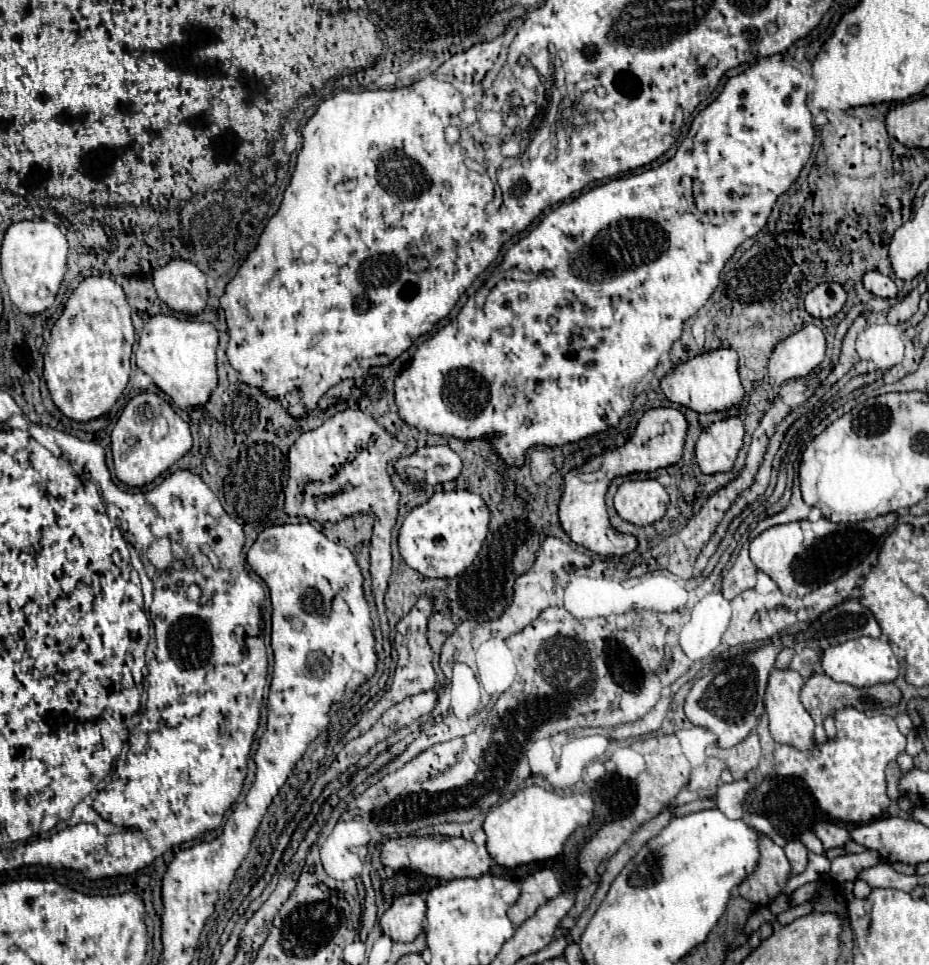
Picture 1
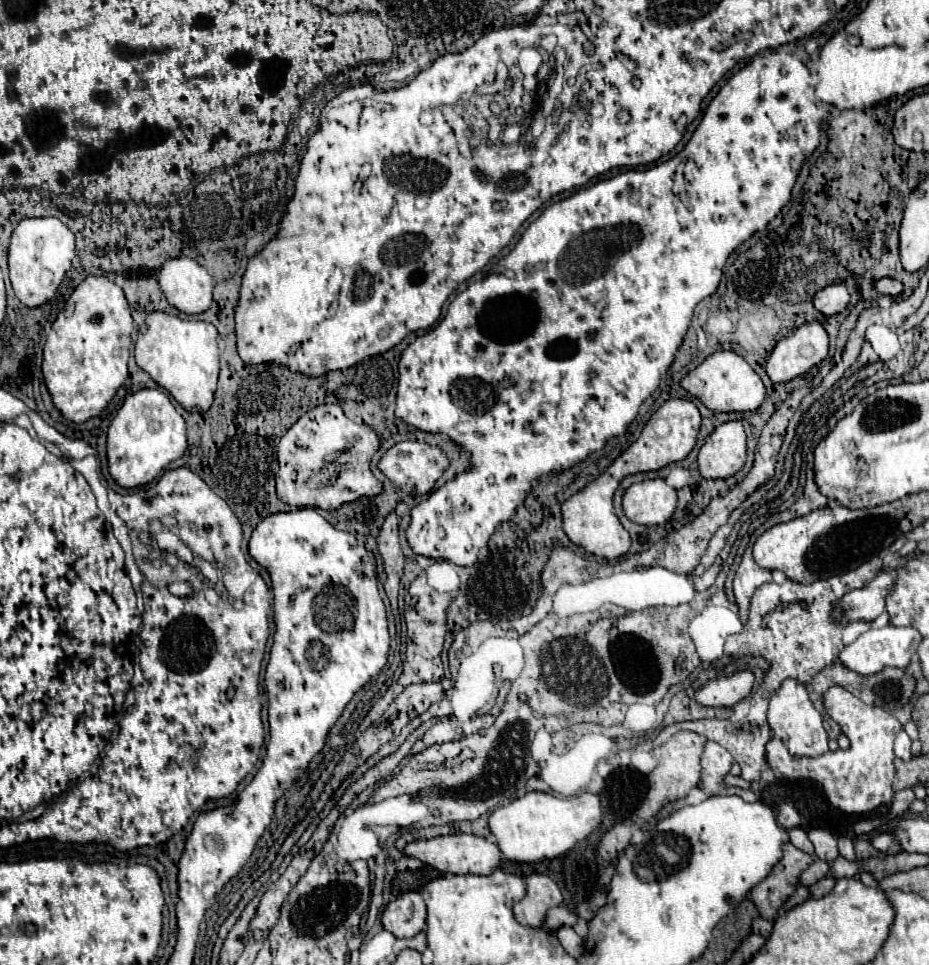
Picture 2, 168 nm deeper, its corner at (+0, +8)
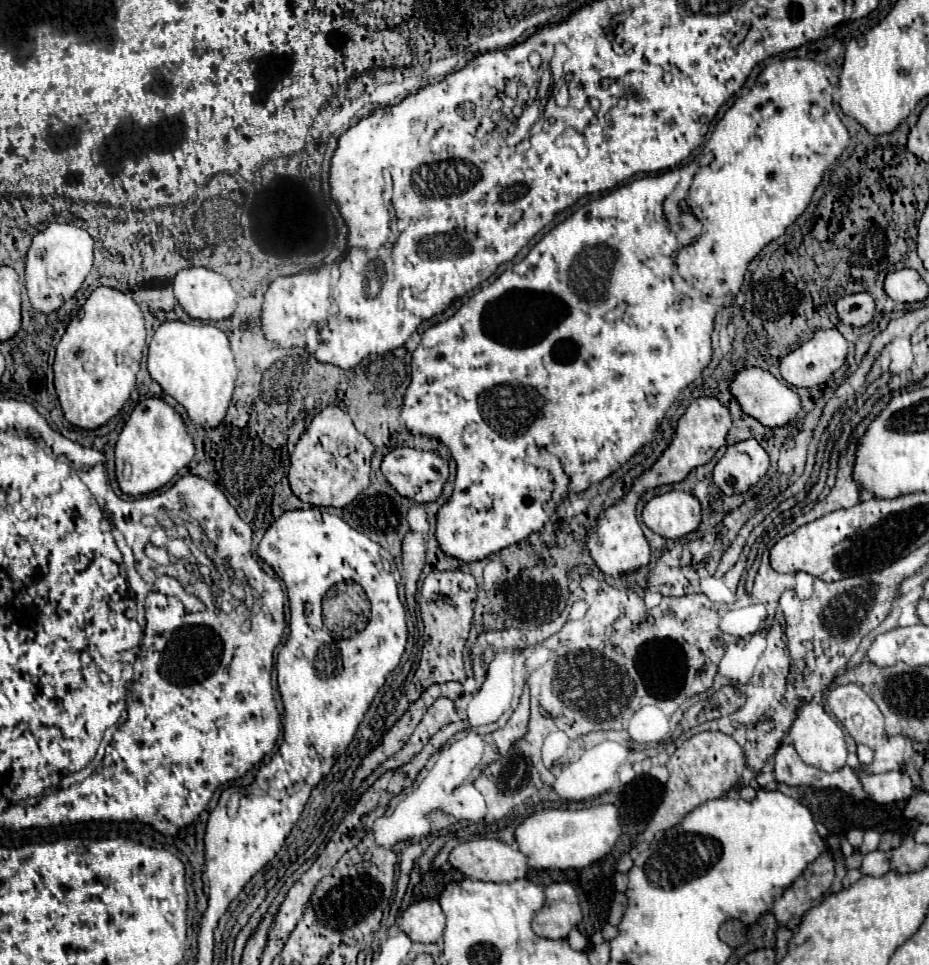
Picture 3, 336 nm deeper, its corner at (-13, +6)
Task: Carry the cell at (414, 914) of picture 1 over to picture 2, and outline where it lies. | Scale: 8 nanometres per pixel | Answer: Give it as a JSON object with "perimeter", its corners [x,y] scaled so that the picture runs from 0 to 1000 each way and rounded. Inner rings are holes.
{"perimeter":[[[440,923],[421,934],[412,948],[410,956],[425,971],[445,971],[457,963],[457,934],[449,923]]]}

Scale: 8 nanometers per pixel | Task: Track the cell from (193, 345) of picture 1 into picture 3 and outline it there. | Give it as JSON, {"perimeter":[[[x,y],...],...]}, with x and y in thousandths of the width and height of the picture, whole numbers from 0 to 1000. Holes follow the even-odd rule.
{"perimeter":[[[196,333],[174,335],[159,362],[159,384],[179,409],[187,411],[217,445],[235,442],[250,413],[254,378],[248,353],[233,337],[205,337]]]}

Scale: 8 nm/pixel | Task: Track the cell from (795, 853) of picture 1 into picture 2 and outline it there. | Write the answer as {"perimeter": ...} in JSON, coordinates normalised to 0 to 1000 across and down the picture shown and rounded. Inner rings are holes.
{"perimeter":[[[862,857],[849,859],[849,872],[851,872],[858,880],[864,880],[864,884],[873,884],[873,886],[877,884],[877,880],[875,880],[875,876],[873,876],[869,863],[867,863]]]}

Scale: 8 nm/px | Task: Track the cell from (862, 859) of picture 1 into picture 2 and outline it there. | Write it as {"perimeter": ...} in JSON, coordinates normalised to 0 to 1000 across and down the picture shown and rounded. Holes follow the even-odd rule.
{"perimeter":[[[944,863],[944,865],[938,869],[938,876],[940,876],[942,880],[946,880],[948,884],[953,884],[953,886],[963,886],[963,884],[970,882],[966,869],[963,869],[961,865],[957,865],[957,863]]]}

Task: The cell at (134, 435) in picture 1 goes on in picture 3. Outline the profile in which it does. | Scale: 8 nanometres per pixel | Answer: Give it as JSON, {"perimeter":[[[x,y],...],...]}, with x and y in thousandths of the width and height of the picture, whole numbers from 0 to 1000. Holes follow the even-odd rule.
{"perimeter":[[[164,411],[151,416],[144,422],[123,463],[123,472],[125,472],[125,498],[129,503],[129,509],[149,515],[177,505],[196,484],[200,484],[209,474],[209,459],[194,430],[174,413]]]}

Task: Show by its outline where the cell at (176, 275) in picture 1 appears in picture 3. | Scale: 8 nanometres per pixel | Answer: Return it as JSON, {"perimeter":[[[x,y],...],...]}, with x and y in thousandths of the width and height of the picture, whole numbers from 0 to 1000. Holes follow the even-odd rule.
{"perimeter":[[[220,277],[198,279],[198,281],[194,281],[187,287],[185,295],[187,295],[187,306],[189,306],[192,314],[196,316],[196,320],[207,331],[215,331],[215,333],[241,333],[241,331],[248,331],[252,326],[252,322],[254,322],[256,306],[248,297],[245,289],[239,287],[233,281],[226,281],[226,279],[220,279]]]}

